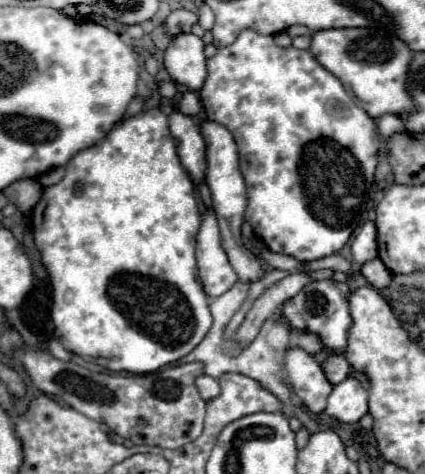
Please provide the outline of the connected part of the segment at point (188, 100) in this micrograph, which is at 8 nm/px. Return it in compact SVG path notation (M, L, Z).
M190 90L182 92L180 102L178 102L178 104L174 104L174 106L176 106L180 112L186 112L188 116L198 116L198 114L200 114L200 110L202 110L200 100L198 100L198 94L196 94L196 92L190 92Z

